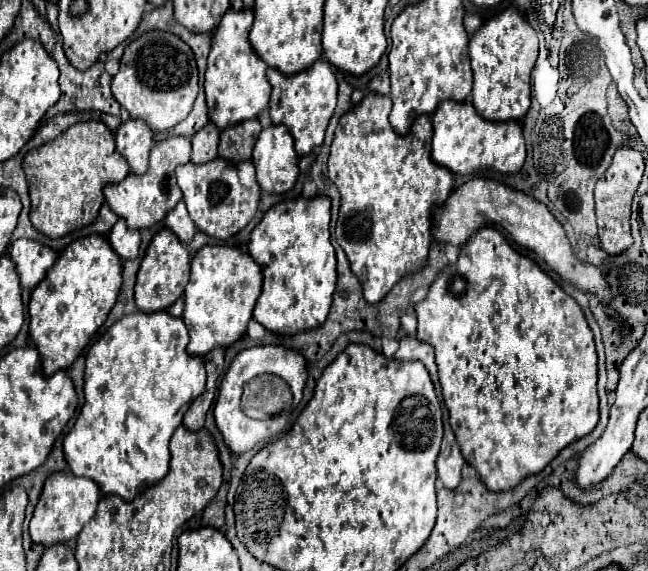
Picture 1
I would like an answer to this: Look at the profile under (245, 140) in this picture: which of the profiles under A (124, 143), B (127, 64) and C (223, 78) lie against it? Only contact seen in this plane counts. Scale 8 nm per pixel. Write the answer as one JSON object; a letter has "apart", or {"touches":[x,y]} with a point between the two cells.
{"A":"apart","B":"apart","C":{"touches":[238,122]}}

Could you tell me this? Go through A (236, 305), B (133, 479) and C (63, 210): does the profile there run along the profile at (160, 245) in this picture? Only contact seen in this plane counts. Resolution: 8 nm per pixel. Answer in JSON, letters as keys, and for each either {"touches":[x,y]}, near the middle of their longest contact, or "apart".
{"A":{"touches":[189,274]},"B":{"touches":[152,312]},"C":"apart"}

